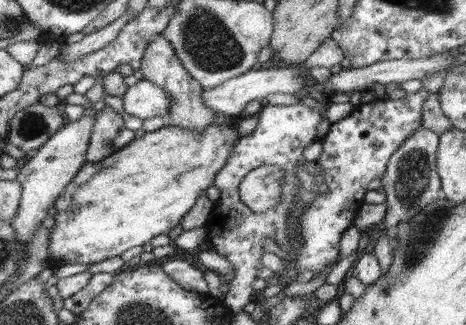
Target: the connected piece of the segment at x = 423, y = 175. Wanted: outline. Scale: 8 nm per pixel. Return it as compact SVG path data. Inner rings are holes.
M422 125L418 131L402 142L400 148L392 154L386 173L382 176L382 185L386 191L386 218L384 218L386 234L396 236L397 225L405 220L410 220L420 211L432 204L441 193L441 182L436 168L436 152L439 136L432 130L427 130Z

